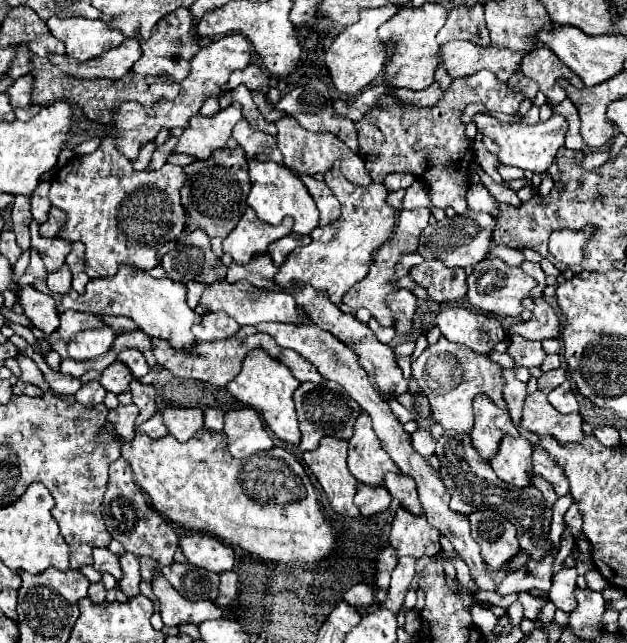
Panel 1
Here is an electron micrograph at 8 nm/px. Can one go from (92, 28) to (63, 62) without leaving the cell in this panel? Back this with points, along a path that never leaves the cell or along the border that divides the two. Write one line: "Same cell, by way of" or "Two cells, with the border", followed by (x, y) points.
Two cells, with the border (66, 54), (83, 62), (99, 57), (99, 55), (106, 53), (109, 49), (119, 47), (126, 38)

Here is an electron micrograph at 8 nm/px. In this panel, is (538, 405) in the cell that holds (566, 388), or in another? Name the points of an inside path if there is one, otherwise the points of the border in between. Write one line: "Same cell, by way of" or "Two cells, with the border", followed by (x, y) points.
Two cells, with the border (547, 394), (549, 403), (553, 405), (553, 407), (556, 409), (556, 412), (562, 414), (579, 412)

